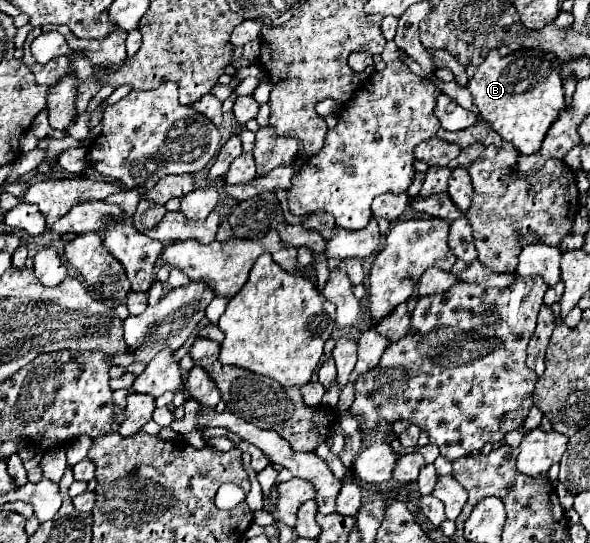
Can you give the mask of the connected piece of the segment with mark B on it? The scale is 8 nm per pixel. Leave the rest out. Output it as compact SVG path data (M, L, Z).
M539 49L515 51L507 57L499 57L497 51L491 51L469 81L469 91L481 119L487 121L503 141L513 143L521 155L539 151L547 129L557 119L559 111L565 109L559 59L553 53L541 53Z

